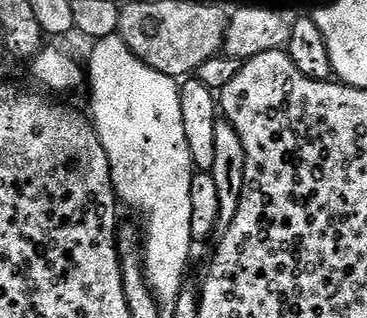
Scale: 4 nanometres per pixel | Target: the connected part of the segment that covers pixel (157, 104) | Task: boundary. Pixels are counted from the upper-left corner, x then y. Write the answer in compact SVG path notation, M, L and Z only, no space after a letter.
M116 34L106 36L94 41L95 49L91 52L91 68L89 64L89 84L91 80L91 112L95 129L99 132L101 142L107 151L107 157L111 163L111 175L115 181L115 191L118 199L127 204L132 204L137 211L143 215L143 220L147 223L145 228L145 278L149 283L150 289L158 296L160 301L174 301L180 292L185 288L183 279L187 276L187 263L191 260L191 243L197 237L197 221L195 218L195 186L197 183L197 165L195 155L191 153L191 142L187 137L185 124L185 114L183 113L183 93L181 84L176 77L166 76L164 72L159 72L153 66L143 61L131 46L123 40L122 35Z

